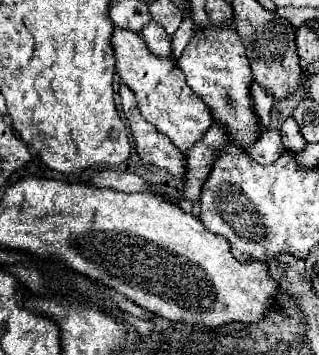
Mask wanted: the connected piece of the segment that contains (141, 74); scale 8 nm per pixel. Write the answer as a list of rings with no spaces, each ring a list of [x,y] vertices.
[[[114,28],[110,44],[116,56],[116,74],[136,94],[136,102],[142,116],[150,124],[154,124],[158,132],[168,136],[180,152],[192,148],[206,134],[206,130],[212,126],[214,120],[208,106],[186,84],[184,72],[172,60],[154,56],[144,44],[140,34]]]

